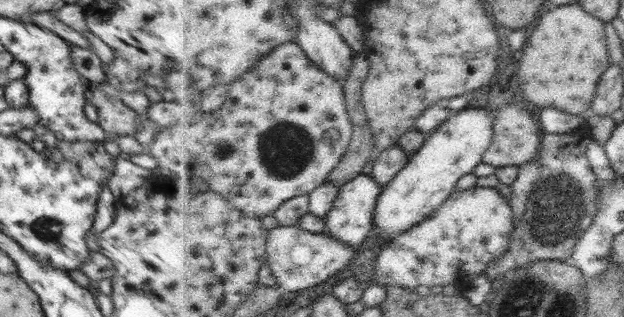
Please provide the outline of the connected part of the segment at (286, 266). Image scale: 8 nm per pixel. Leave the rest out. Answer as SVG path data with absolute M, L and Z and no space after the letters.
M300 225L283 226L271 230L269 241L269 264L277 274L282 292L298 292L318 286L344 270L356 256L356 247L323 233L312 233Z

